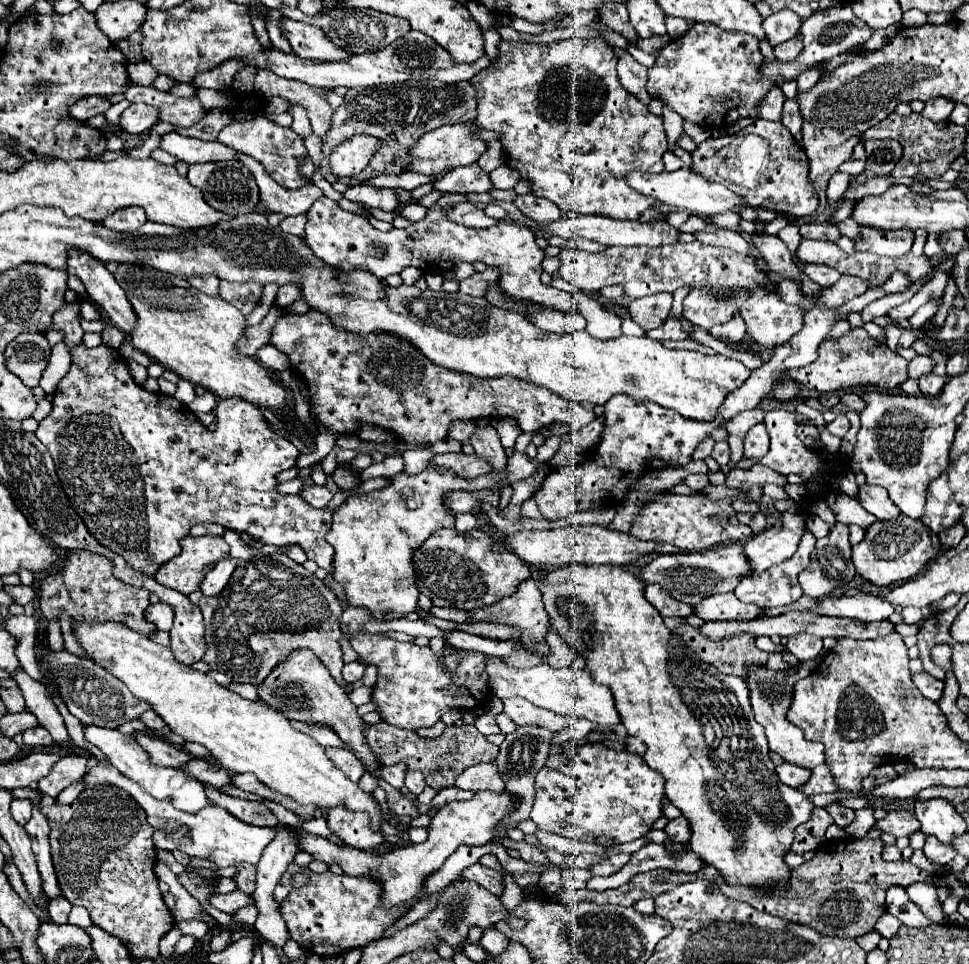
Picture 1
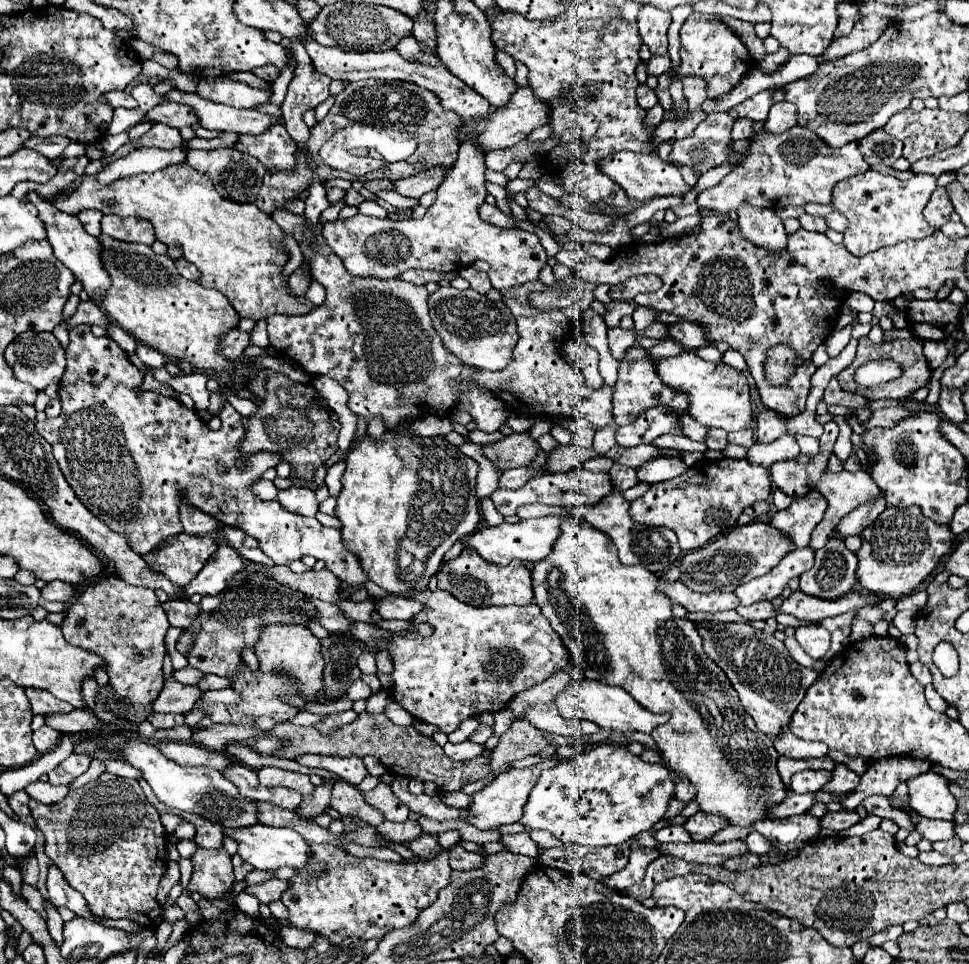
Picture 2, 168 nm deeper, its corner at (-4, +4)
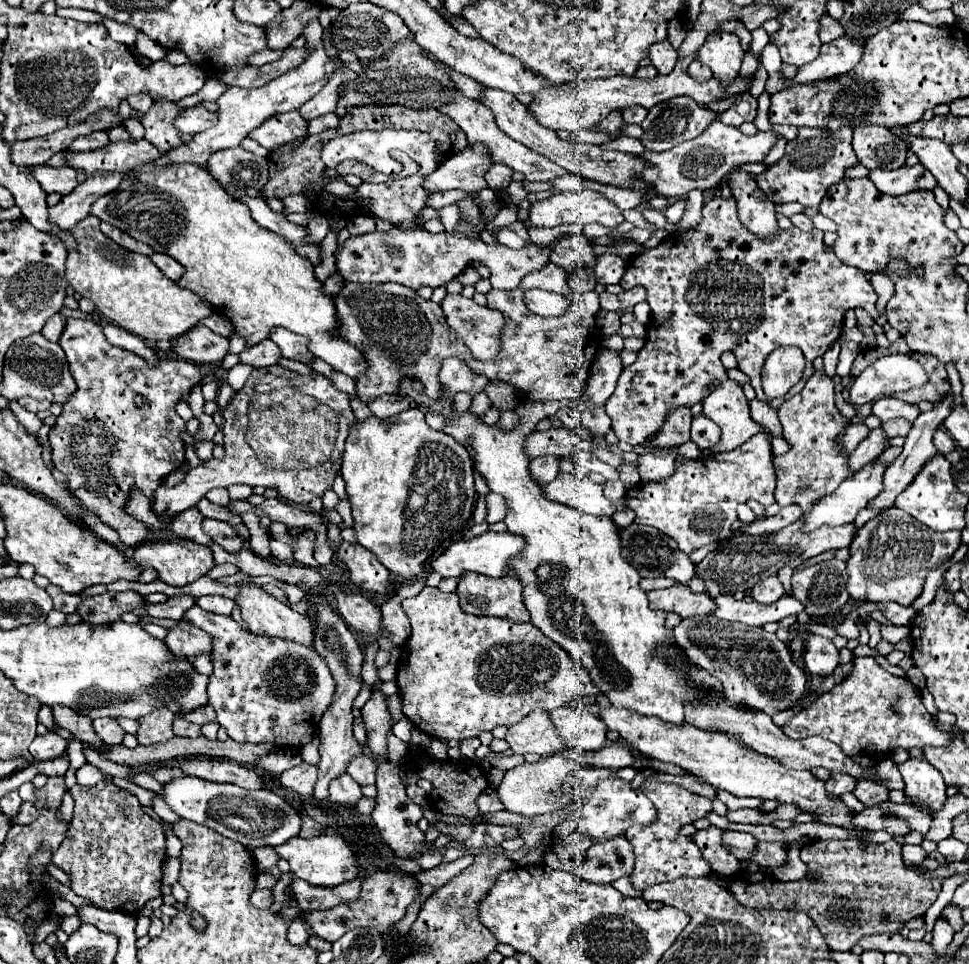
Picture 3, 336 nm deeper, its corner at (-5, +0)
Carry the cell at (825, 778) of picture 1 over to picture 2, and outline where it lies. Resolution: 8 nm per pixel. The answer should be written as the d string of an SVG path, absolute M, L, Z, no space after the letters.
M837 764L837 768L833 770L831 782L823 790L835 792L835 794L847 794L847 792L853 792L859 786L859 782L861 778L853 770L849 770L845 764Z

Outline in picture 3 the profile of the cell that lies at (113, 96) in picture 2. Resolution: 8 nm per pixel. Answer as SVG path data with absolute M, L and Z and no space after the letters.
M138 94L138 96L130 96L130 98L128 98L128 104L130 104L130 108L132 108L134 112L146 114L146 112L150 110L150 106L152 106L152 100L150 100L148 94Z

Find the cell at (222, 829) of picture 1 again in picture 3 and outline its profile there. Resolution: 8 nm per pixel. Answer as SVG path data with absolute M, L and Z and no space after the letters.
M322 834L316 838L294 836L294 838L290 838L290 842L276 846L276 854L290 864L292 874L296 874L298 878L302 878L314 886L338 886L346 880L358 878L362 872L360 860L354 854L354 850L350 848L350 844L342 836L336 836L336 834L330 834L330 836Z

